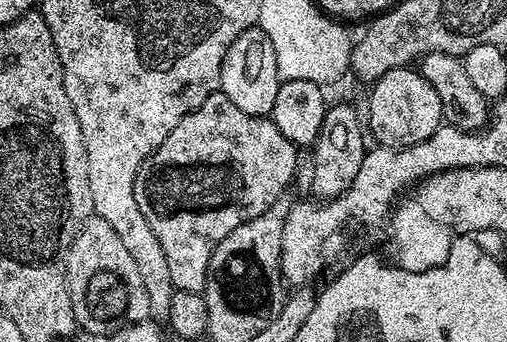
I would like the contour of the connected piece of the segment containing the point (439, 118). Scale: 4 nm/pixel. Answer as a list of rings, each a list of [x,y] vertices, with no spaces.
[[[410,66],[389,69],[379,79],[370,84],[371,96],[367,99],[367,115],[365,111],[365,123],[369,128],[369,135],[375,138],[374,142],[381,147],[412,147],[429,137],[443,123],[443,110],[441,109],[441,97],[437,97],[437,89],[425,81],[425,77],[419,74],[418,70]]]

